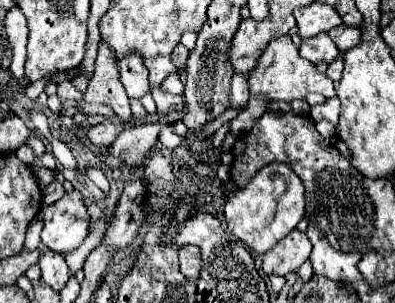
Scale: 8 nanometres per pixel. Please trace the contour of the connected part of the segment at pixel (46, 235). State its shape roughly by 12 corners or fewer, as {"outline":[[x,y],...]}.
{"outline":[[79,190],[41,210],[41,242],[79,248],[91,216]]}

